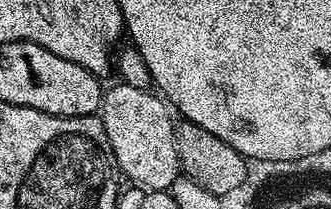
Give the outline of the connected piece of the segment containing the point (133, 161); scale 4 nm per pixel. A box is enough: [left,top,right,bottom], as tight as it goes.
[99,82,182,191]

